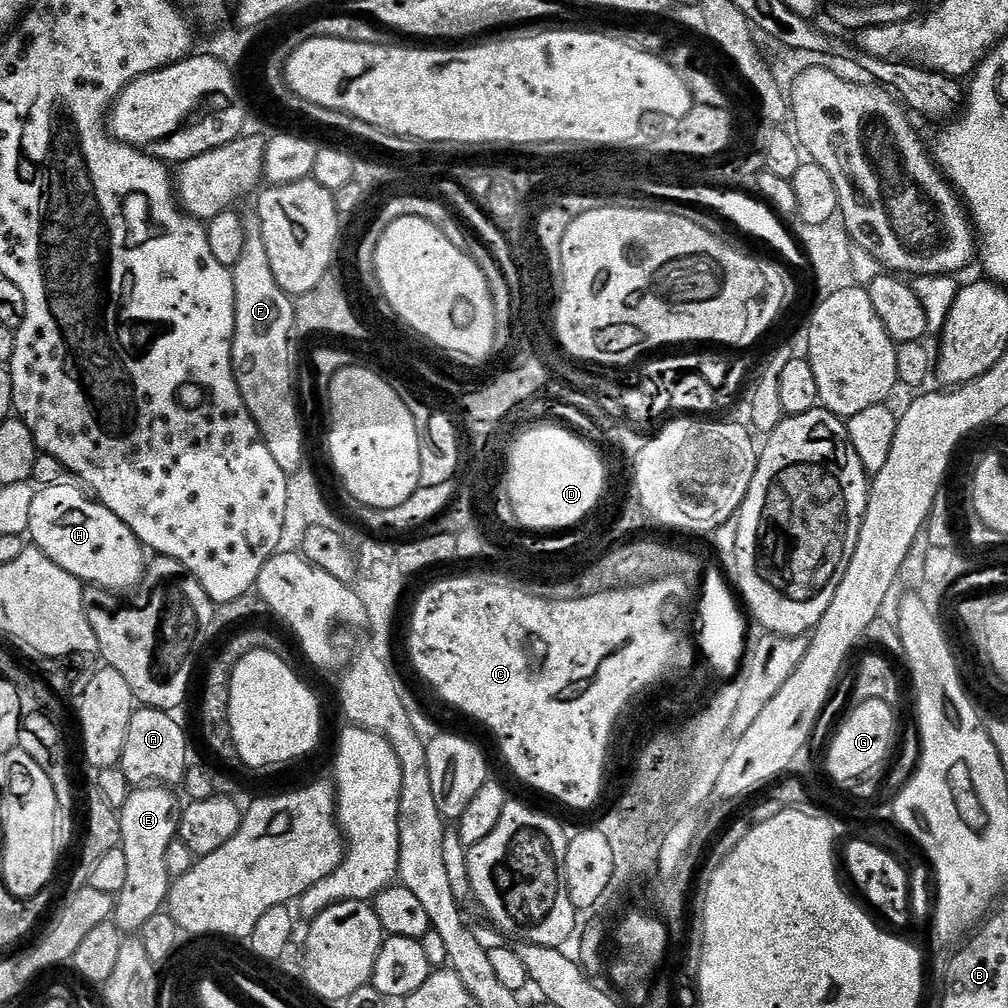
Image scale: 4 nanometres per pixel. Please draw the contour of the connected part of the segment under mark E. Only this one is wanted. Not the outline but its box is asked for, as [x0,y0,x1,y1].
[113,786,181,935]

